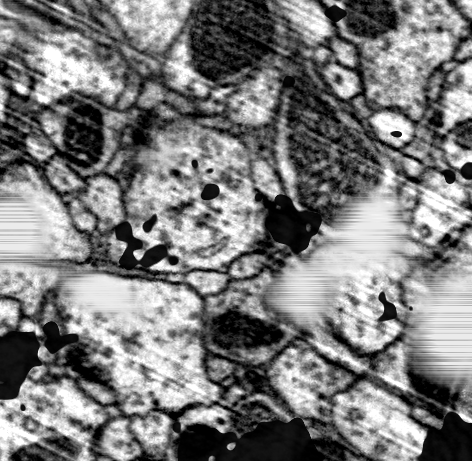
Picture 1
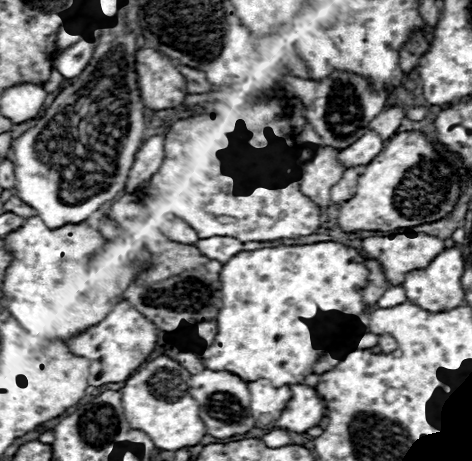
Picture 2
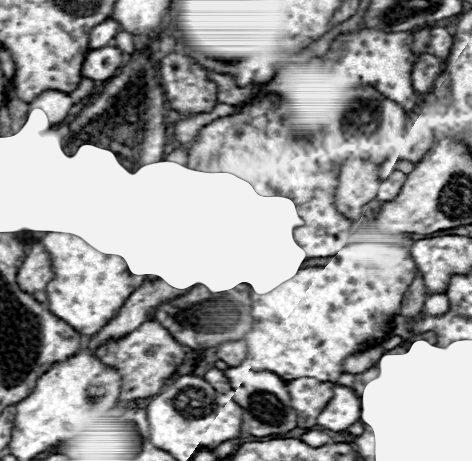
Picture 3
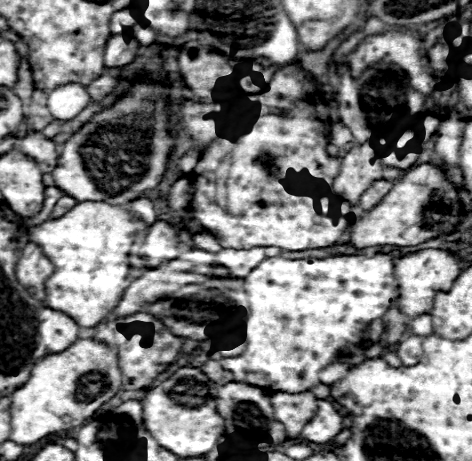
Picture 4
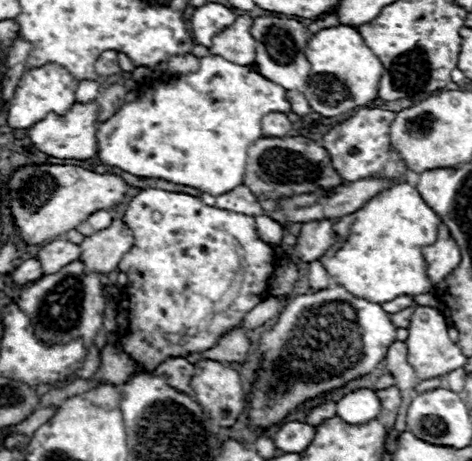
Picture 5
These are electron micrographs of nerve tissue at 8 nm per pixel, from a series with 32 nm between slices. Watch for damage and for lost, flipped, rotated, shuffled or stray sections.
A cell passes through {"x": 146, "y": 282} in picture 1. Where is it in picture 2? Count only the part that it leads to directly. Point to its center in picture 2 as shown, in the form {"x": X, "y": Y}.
{"x": 283, "y": 307}

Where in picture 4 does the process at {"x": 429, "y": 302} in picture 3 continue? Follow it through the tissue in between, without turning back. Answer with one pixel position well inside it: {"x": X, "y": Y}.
{"x": 422, "y": 326}

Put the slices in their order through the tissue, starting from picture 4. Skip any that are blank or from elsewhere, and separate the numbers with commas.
4, 5, 3, 1, 2

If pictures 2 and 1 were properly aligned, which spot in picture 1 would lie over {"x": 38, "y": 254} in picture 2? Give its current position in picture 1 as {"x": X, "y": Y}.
{"x": 373, "y": 276}

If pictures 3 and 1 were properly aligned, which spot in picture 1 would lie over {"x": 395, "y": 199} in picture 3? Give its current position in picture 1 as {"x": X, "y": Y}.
{"x": 76, "y": 227}

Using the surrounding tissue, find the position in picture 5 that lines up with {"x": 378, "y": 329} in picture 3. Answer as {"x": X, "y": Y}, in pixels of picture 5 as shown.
{"x": 150, "y": 88}

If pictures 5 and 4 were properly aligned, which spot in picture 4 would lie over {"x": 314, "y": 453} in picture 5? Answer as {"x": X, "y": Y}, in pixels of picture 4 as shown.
{"x": 96, "y": 41}

